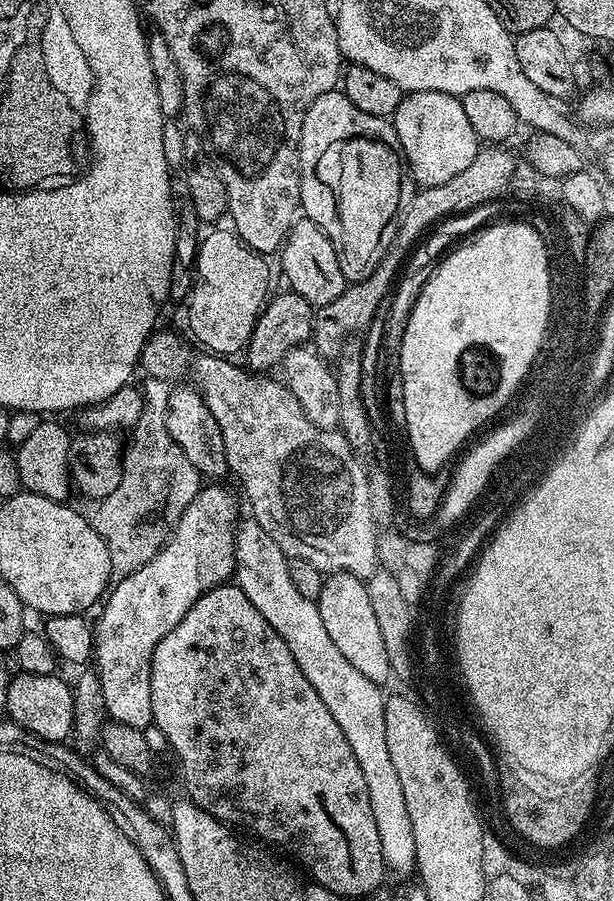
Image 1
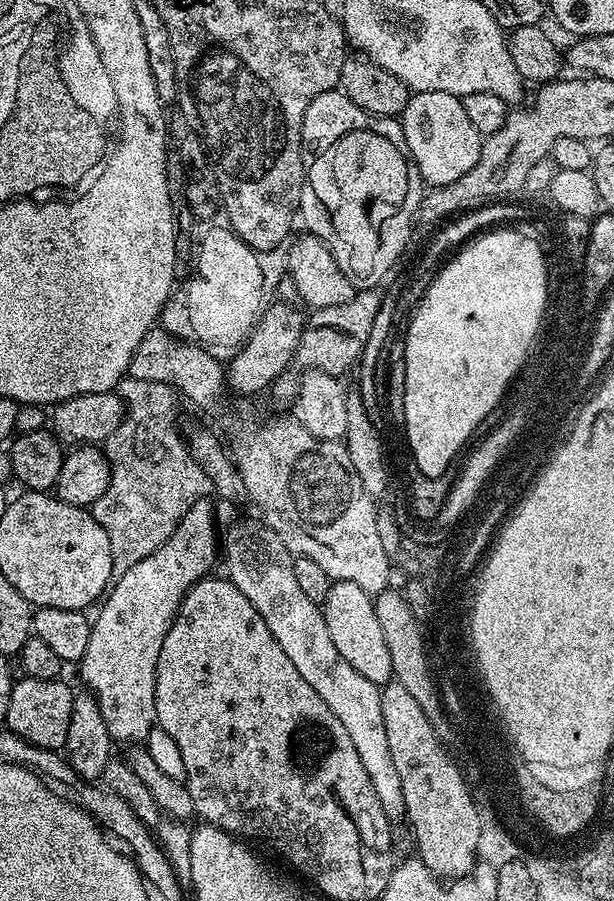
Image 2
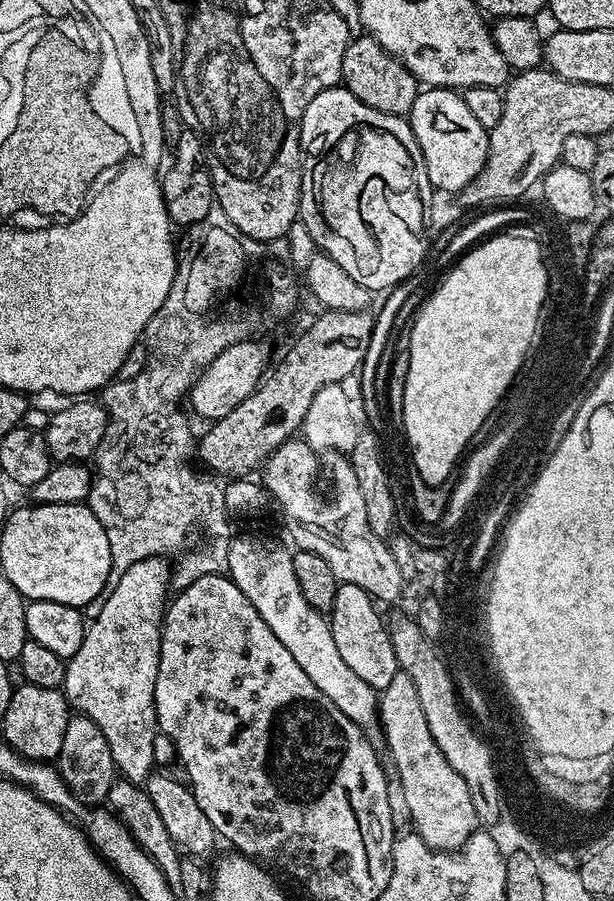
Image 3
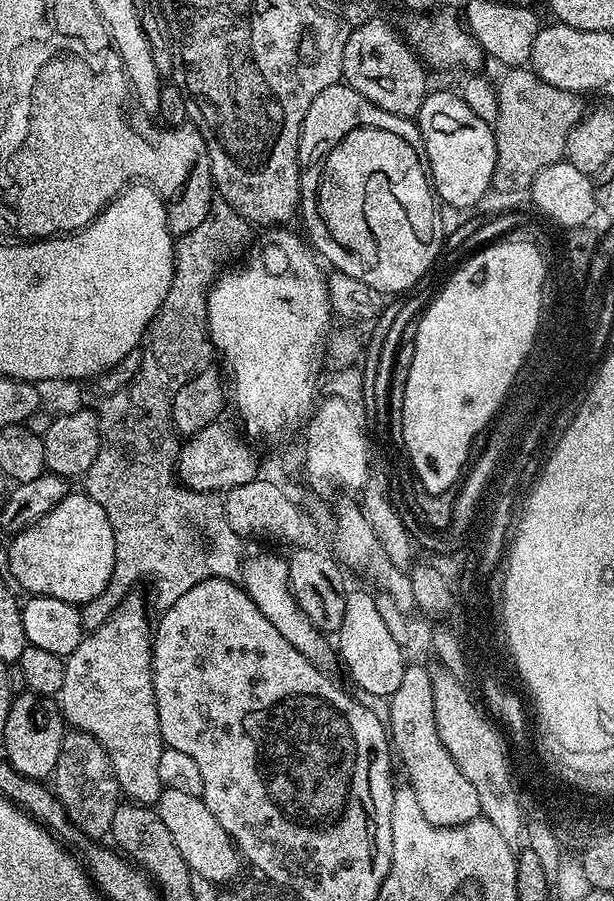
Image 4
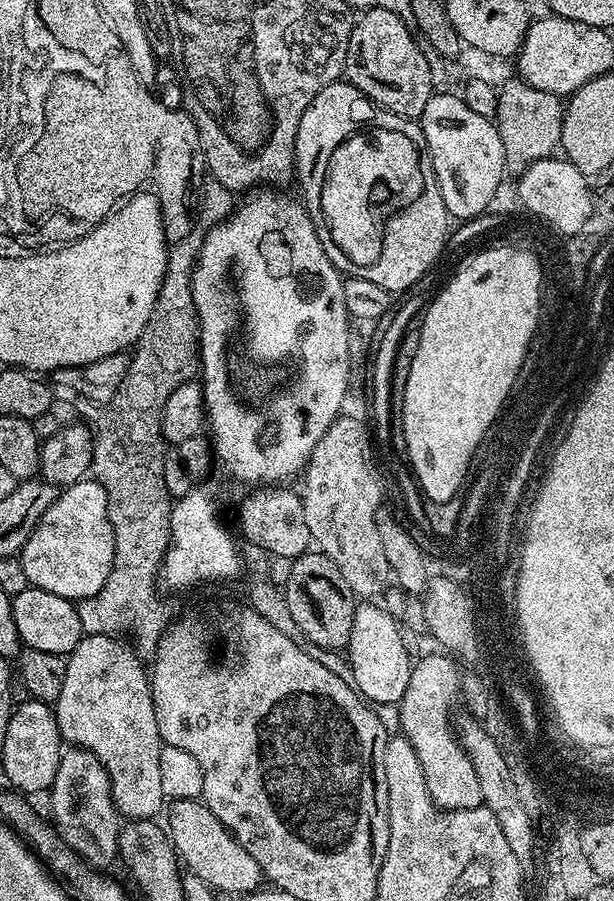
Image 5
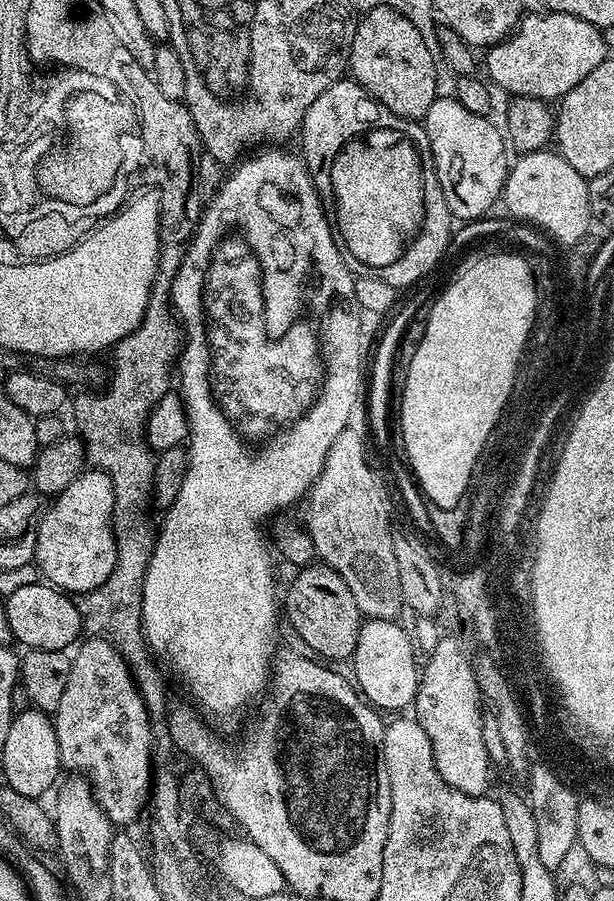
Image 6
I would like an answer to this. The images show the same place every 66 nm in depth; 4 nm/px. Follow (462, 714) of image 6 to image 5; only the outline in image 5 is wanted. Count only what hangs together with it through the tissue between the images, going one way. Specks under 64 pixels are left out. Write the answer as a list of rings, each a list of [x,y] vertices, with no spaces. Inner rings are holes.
[[[424,660],[420,668],[412,666],[410,686],[406,686],[406,694],[402,694],[398,705],[399,731],[418,754],[418,762],[426,778],[426,790],[430,790],[430,798],[437,808],[442,808],[445,812],[479,808],[484,802],[482,786],[478,786],[478,774],[474,774],[474,766],[454,731],[453,721],[452,724],[448,721],[448,715],[452,716],[454,712],[449,701],[452,700],[455,688],[456,679],[447,661]]]

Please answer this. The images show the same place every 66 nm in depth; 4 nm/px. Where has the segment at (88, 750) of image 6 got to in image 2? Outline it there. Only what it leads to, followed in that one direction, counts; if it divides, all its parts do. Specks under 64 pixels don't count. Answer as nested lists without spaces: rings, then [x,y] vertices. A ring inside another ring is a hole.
[[[208,498],[194,502],[164,545],[158,546],[140,562],[135,562],[130,570],[119,573],[99,605],[100,613],[92,620],[90,642],[86,642],[86,654],[78,662],[80,680],[84,683],[81,685],[96,697],[113,741],[120,743],[121,740],[125,746],[139,745],[146,741],[144,739],[151,734],[152,728],[154,732],[156,667],[158,654],[162,654],[162,642],[180,603],[184,601],[184,595],[211,573],[208,571],[215,566],[216,560],[218,564],[218,532],[216,536],[216,516],[212,513],[211,502]]]

